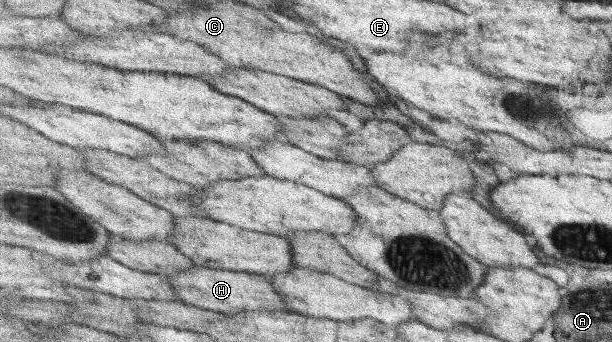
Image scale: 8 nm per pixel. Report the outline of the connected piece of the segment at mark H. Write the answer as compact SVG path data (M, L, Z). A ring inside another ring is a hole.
M195 266L188 271L181 271L180 275L176 275L174 279L171 279L170 275L170 280L174 281L178 295L184 301L188 301L190 305L202 307L202 309L238 311L238 313L243 311L247 314L258 311L263 313L289 311L283 295L277 292L270 277L262 274ZM188 283L190 283L190 291L188 291Z

